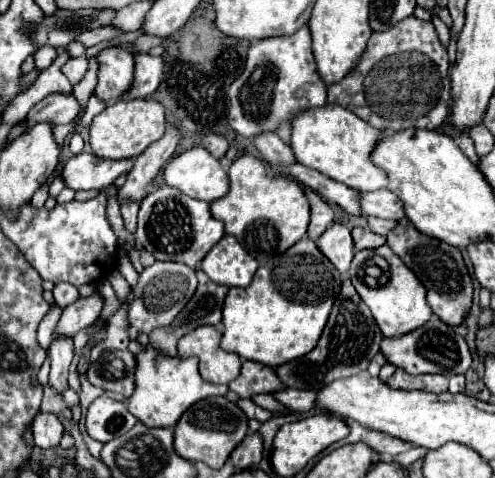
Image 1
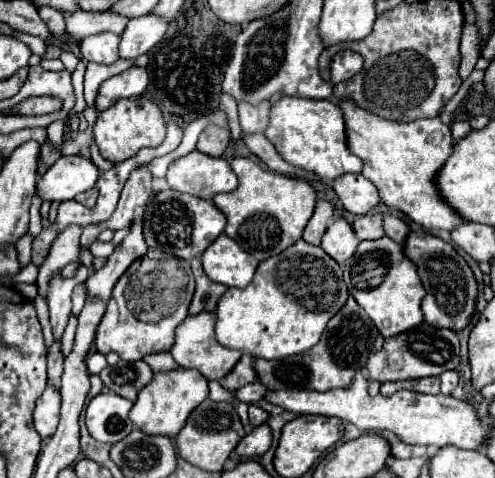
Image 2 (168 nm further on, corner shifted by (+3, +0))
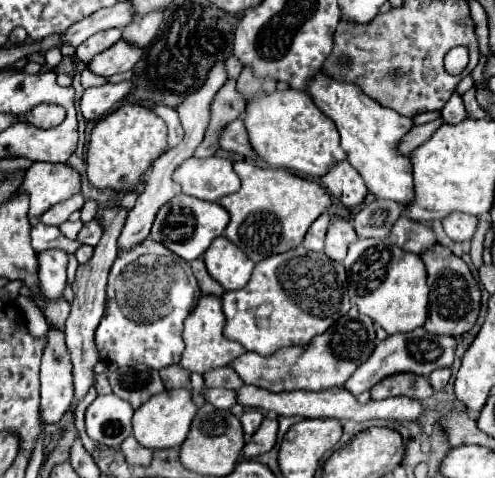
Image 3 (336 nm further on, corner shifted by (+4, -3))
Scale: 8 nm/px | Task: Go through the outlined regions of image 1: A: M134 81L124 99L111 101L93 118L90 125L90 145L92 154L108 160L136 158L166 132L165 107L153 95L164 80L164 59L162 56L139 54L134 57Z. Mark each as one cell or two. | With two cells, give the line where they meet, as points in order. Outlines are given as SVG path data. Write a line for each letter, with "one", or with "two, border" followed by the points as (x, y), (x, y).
A: two, border (152, 96), (138, 97), (124, 99)

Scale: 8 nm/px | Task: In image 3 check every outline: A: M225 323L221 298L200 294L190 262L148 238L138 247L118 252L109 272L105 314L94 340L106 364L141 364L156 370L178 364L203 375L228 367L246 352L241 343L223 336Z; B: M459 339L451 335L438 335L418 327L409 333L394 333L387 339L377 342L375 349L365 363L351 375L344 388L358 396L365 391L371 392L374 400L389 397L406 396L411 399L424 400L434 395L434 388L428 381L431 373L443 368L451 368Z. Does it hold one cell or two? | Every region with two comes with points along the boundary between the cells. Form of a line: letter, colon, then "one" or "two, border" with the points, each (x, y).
A: two, border (201, 295), (183, 320), (181, 332), (183, 349), (179, 355), (178, 364)
B: two, border (427, 378), (418, 374), (398, 372), (387, 376), (370, 390)

